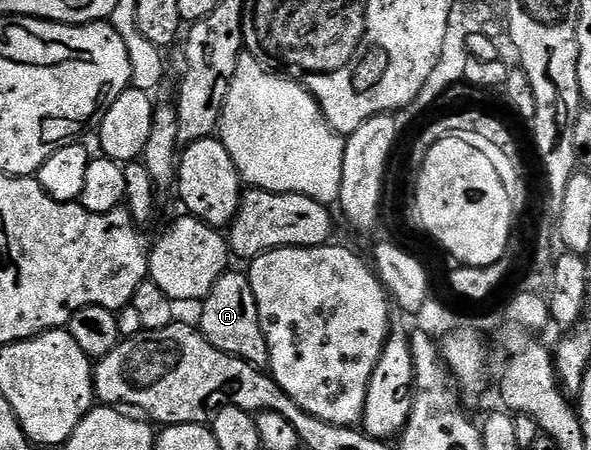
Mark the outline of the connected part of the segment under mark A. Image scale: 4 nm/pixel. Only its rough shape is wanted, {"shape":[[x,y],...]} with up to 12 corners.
{"shape":[[227,271],[200,302],[203,336],[268,370],[248,272]]}

